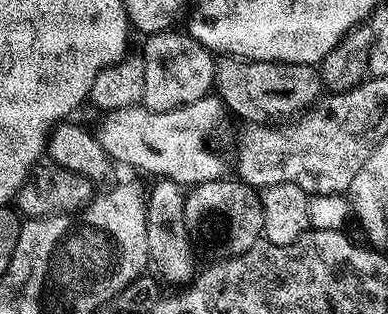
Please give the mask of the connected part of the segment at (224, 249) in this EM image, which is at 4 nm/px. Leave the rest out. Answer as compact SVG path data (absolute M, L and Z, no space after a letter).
M235 178L205 181L192 187L184 197L183 219L189 239L197 244L202 241L207 259L212 261L243 255L260 241L264 226L258 195L252 187Z

